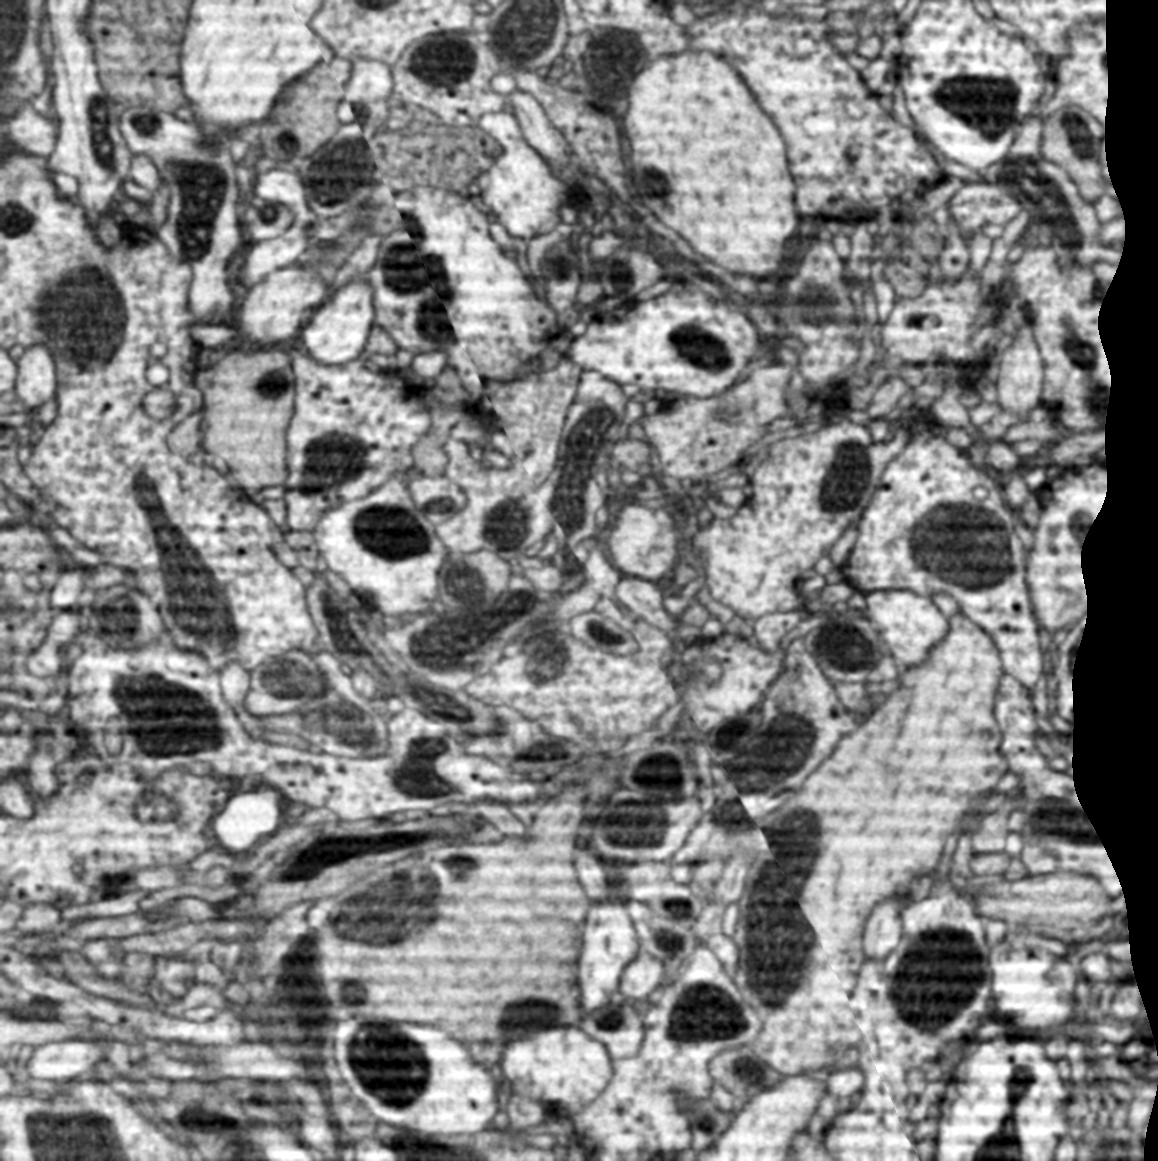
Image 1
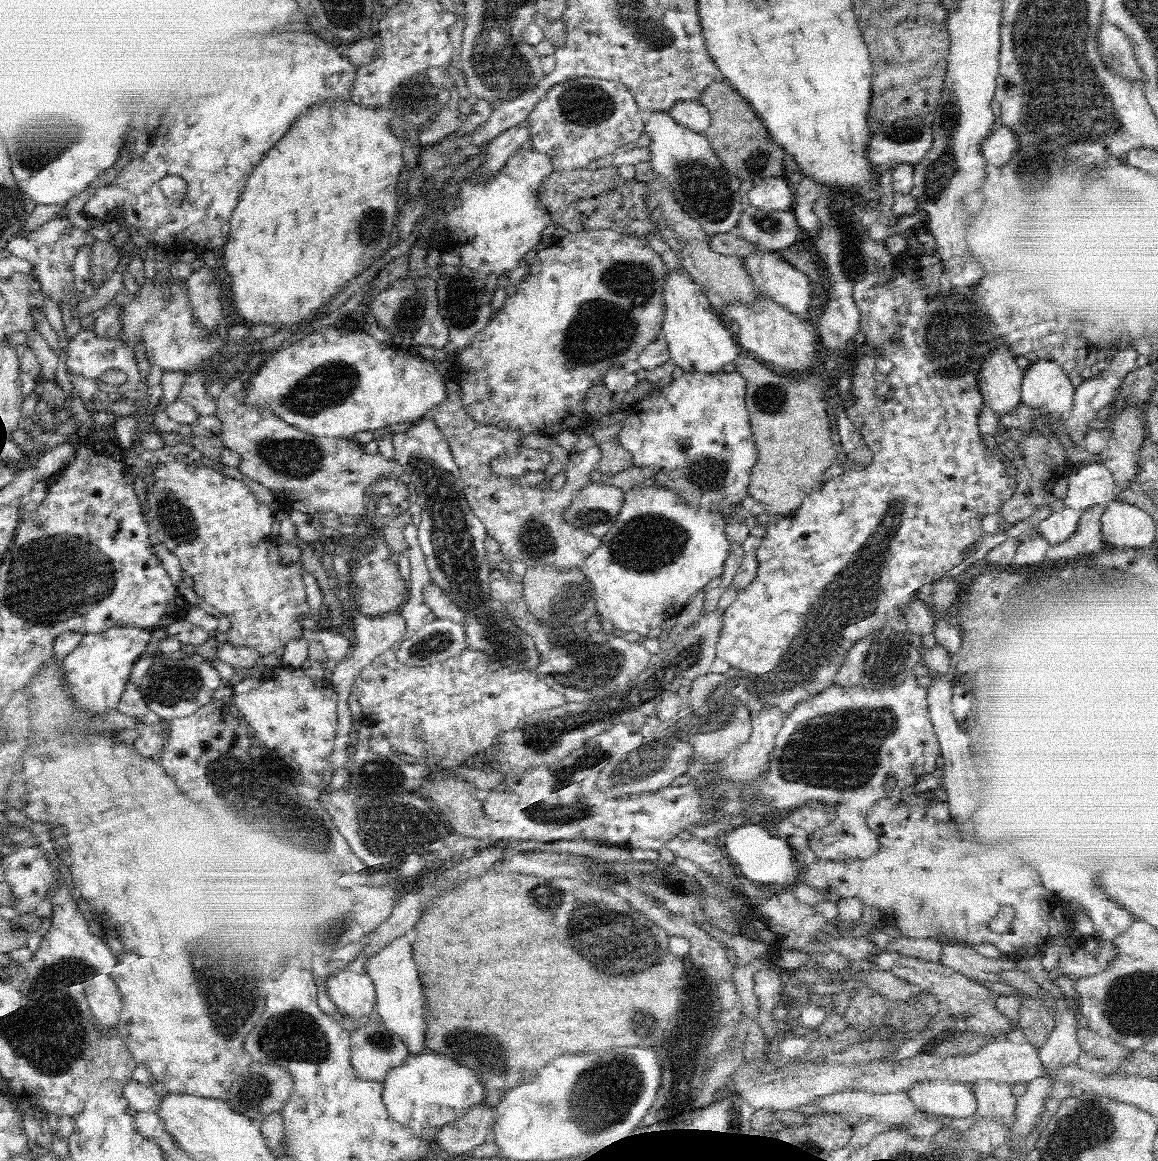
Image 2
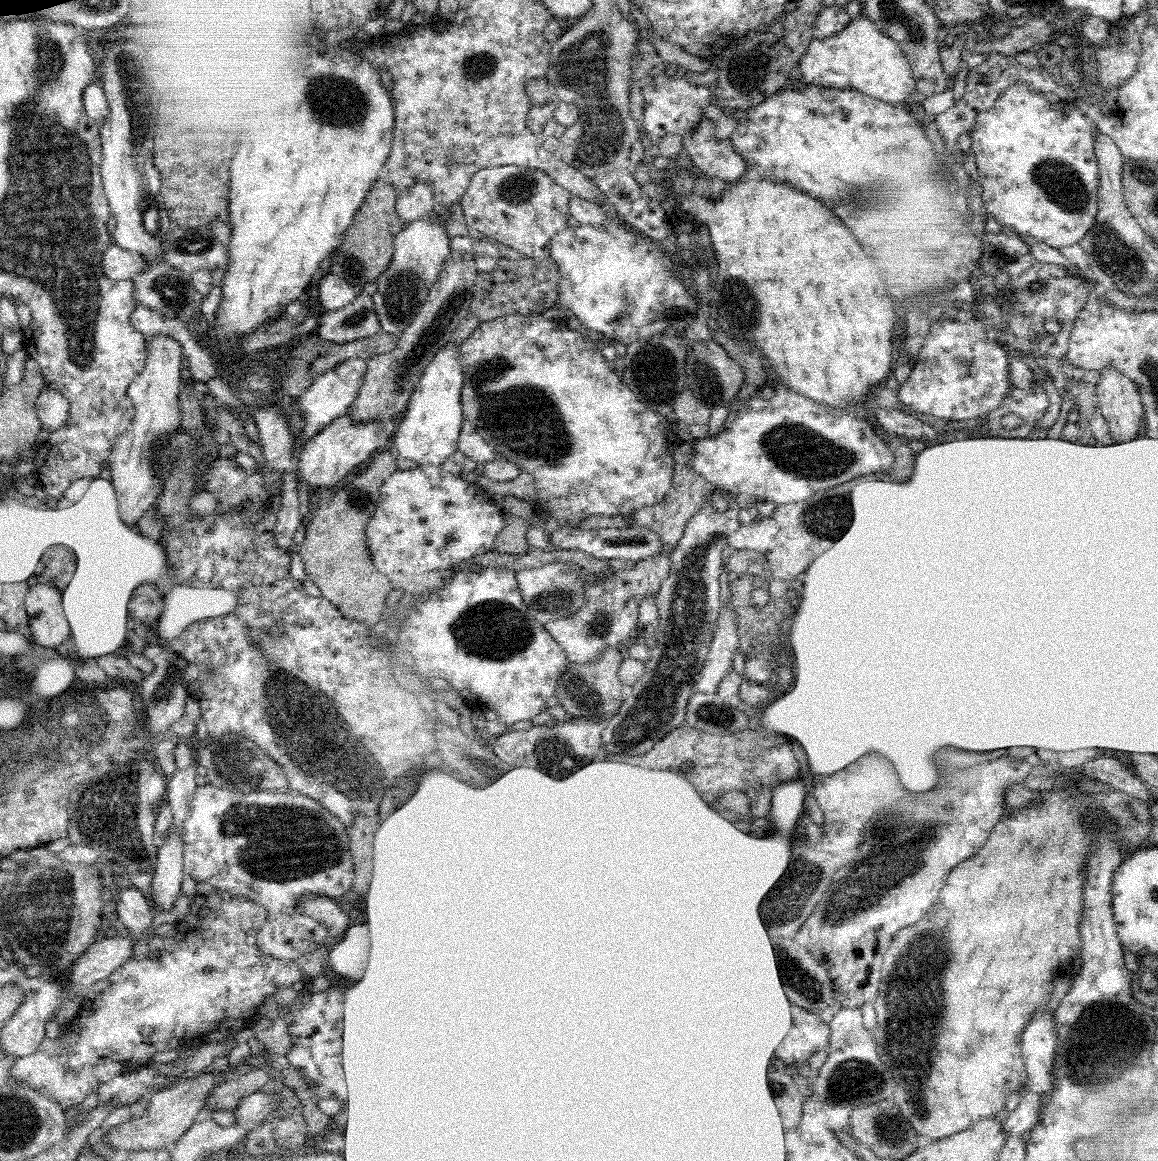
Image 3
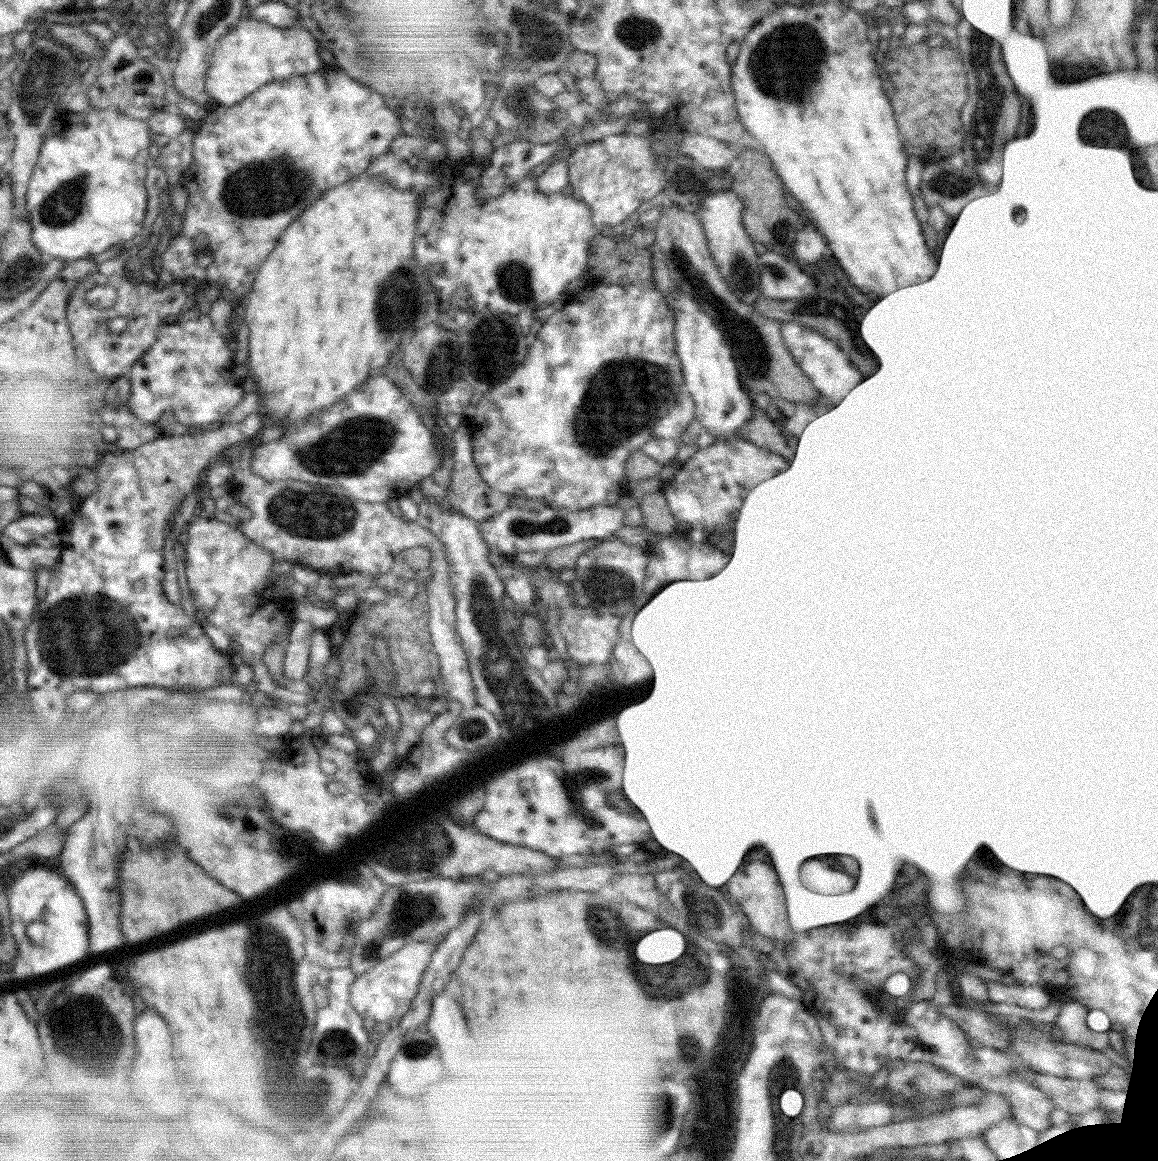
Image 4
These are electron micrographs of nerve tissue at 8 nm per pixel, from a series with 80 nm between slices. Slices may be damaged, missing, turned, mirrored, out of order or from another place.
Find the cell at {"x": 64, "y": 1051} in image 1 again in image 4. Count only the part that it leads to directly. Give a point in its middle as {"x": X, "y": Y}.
{"x": 1011, "y": 1143}

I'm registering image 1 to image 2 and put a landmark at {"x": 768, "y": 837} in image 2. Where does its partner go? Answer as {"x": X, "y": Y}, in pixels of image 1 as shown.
{"x": 232, "y": 804}

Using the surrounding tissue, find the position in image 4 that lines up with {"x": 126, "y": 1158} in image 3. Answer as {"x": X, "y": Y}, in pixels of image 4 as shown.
{"x": 1075, "y": 1084}

